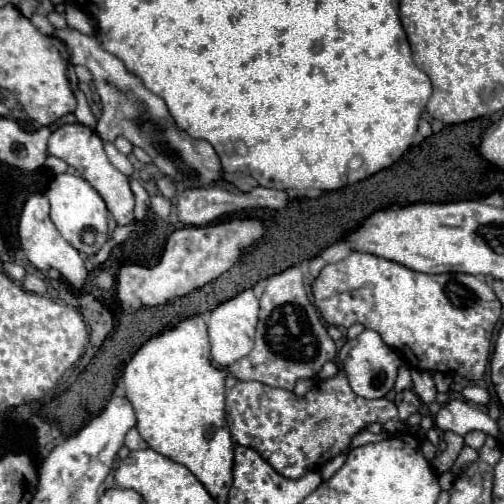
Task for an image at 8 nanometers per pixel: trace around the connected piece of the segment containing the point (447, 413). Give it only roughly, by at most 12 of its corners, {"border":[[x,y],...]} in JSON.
{"border":[[451,399],[435,415],[441,431],[499,435],[487,413]]}

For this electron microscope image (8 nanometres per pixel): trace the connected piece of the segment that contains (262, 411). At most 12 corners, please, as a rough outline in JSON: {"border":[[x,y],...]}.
{"border":[[343,371],[303,399],[263,383],[227,391],[239,445],[299,479],[369,423],[407,429]]}

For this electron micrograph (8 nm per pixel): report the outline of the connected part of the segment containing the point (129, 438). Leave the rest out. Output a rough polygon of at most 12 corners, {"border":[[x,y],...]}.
{"border":[[137,429],[125,435],[125,447],[131,451],[145,449],[147,443],[141,439]]}

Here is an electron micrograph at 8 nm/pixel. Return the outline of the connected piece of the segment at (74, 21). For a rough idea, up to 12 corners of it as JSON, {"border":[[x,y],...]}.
{"border":[[79,7],[65,11],[67,25],[85,35],[95,35],[95,23]]}

